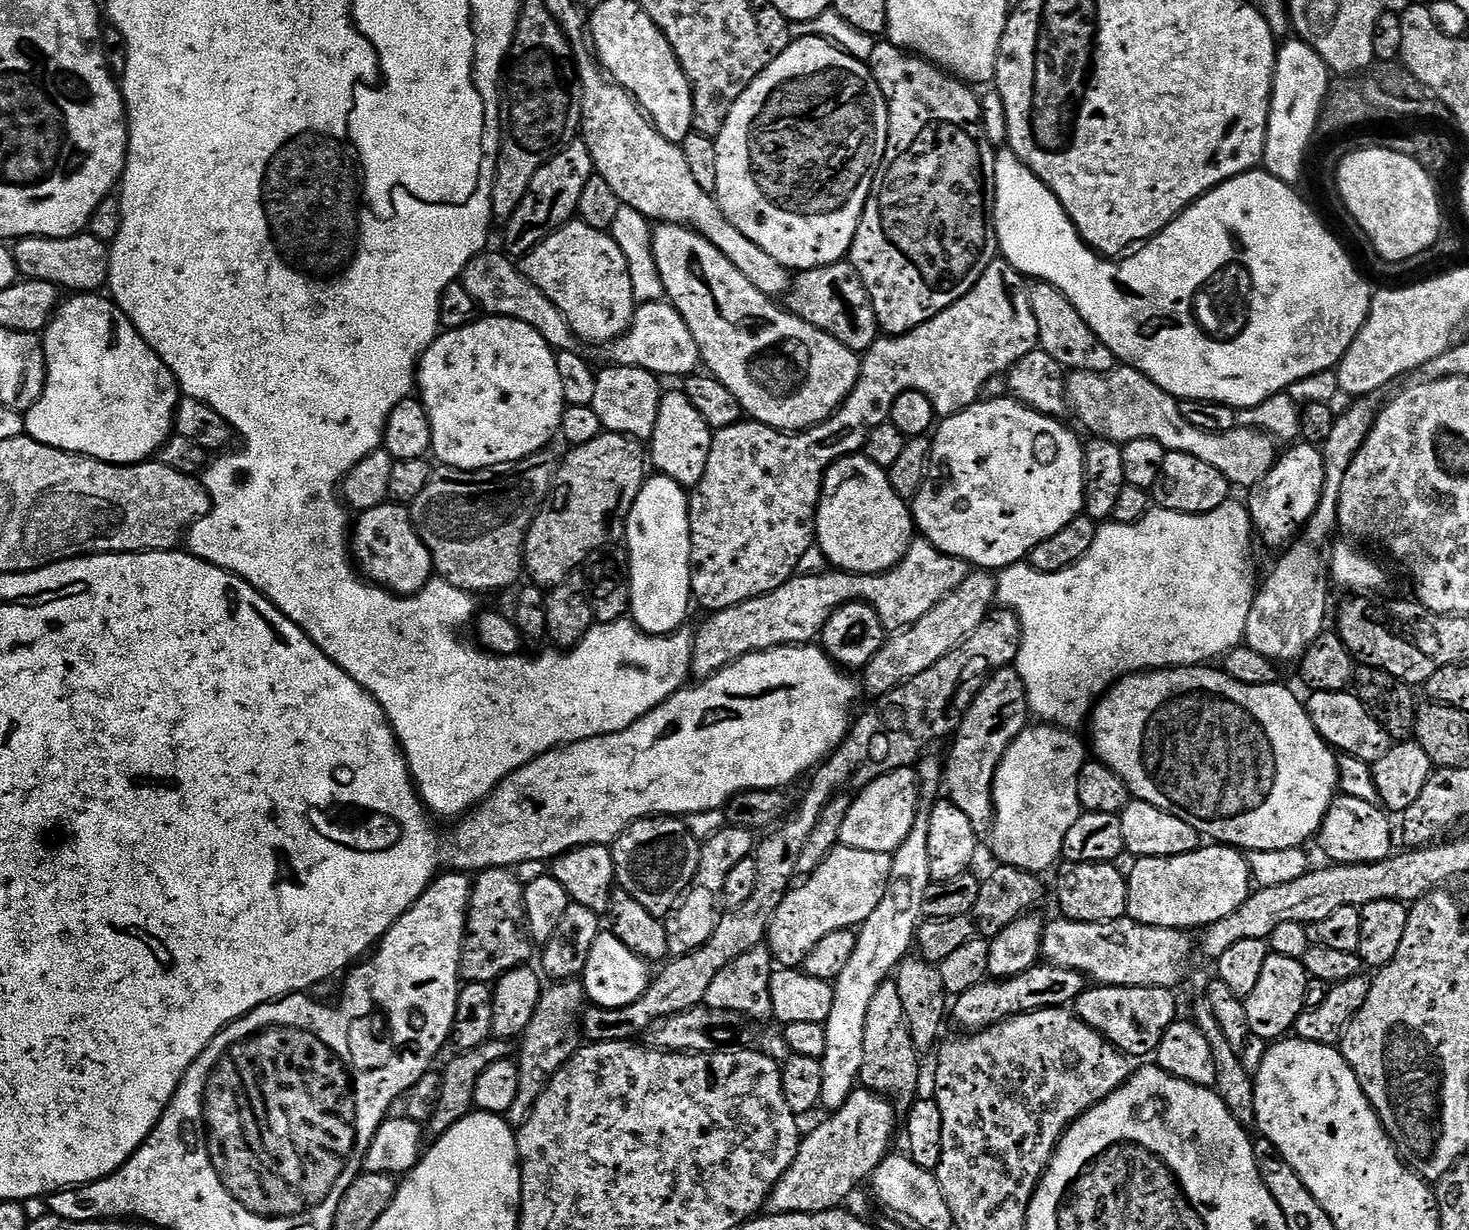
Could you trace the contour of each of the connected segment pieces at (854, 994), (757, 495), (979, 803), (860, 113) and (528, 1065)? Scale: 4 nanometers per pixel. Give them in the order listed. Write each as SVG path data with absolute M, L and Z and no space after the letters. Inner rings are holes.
M912 828L900 849L891 853L891 857L886 894L882 894L882 902L878 902L874 914L870 914L870 918L860 925L856 932L854 954L850 954L850 962L846 962L842 974L838 974L832 984L834 1002L830 1005L830 1018L826 1018L823 1025L826 1030L826 1050L820 1060L822 1098L819 1107L825 1108L828 1114L837 1112L857 1087L862 1070L862 1034L870 998L893 975L893 965L913 951L916 930L922 923L922 894L926 894L926 886L932 883L927 831Z
M993 258L988 263L986 270L978 278L976 285L958 302L954 302L946 310L942 310L934 318L930 318L922 326L904 333L902 336L885 335L883 338L877 338L869 346L868 350L863 353L860 362L860 377L856 383L856 388L844 403L824 421L823 424L817 424L814 428L801 430L795 434L782 432L778 428L771 428L765 424L755 422L741 422L731 424L725 428L715 429L712 445L710 446L710 458L706 462L706 474L702 474L700 483L697 487L691 489L690 499L688 501L688 517L690 518L690 542L692 543L692 598L693 601L702 607L708 608L709 613L721 612L735 604L741 604L747 600L758 598L762 594L770 594L778 590L792 575L799 569L802 562L802 554L806 554L813 547L814 533L816 531L816 508L820 504L820 488L824 485L824 474L828 471L828 465L844 456L851 456L859 453L864 447L864 439L874 430L874 426L885 423L892 415L892 404L898 398L898 394L903 392L920 392L926 398L930 398L932 411L937 417L953 416L955 412L962 411L963 408L969 408L971 404L977 403L981 399L980 391L982 386L991 376L999 376L1007 373L1009 368L1026 354L1037 351L1040 342L1038 334L1038 322L1034 318L1034 310L1030 306L1028 297L1028 284L1025 277L1021 276L1015 268L1009 266L1007 260L1003 258Z
M1003 666L995 669L985 680L985 684L977 692L971 706L964 713L964 716L953 735L954 742L950 754L944 760L943 785L947 799L952 801L966 818L970 818L970 826L976 832L977 837L984 838L989 835L992 826L992 782L1001 759L1003 758L1009 743L1021 733L1021 730L1028 726L1028 714L1026 711L1025 690L1021 678L1015 667Z
M800 36L793 39L786 50L782 50L782 54L778 54L778 58L774 58L774 62L770 62L770 66L766 66L766 70L762 70L762 74L758 74L754 78L754 82L750 82L750 86L746 86L746 90L736 99L734 106L730 110L730 114L724 120L723 126L720 128L718 135L715 137L716 143L716 188L714 187L714 195L716 201L720 203L720 208L724 212L724 216L734 225L739 232L746 234L746 238L750 238L750 242L754 242L763 252L770 254L770 258L774 258L781 264L783 268L789 270L803 270L816 267L826 267L832 263L843 261L845 257L851 253L852 243L854 242L854 234L860 225L860 219L864 213L864 207L868 201L868 195L872 189L872 183L876 177L876 169L880 167L880 159L884 156L884 147L888 141L888 105L884 103L884 97L876 94L873 95L872 104L856 104L864 96L864 91L870 88L870 76L862 67L861 61L855 60L854 57L848 55L843 48L835 45L830 40L823 40L820 36ZM844 96L852 104L844 104Z
M579 979L552 982L541 991L540 1001L534 1010L532 1020L524 1029L522 1039L519 1041L520 1048L518 1044L520 1077L518 1092L514 1102L510 1102L510 1110L506 1113L509 1124L519 1126L528 1119L528 1115L532 1113L532 1105L540 1097L553 1074L582 1046L582 1028L578 1023L578 1017L582 1012L580 1003L584 1004L585 1000L584 985Z

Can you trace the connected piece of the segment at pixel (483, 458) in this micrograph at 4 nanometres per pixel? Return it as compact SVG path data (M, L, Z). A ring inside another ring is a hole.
M488 314L483 318L485 320L473 319L463 328L441 331L437 335L436 341L420 357L416 374L418 399L424 405L428 421L430 422L430 430L432 431L431 455L433 457L436 455L441 460L439 463L443 467L457 468L463 472L473 472L474 470L482 470L490 466L498 466L499 464L517 463L522 458L533 456L536 452L545 451L549 447L547 444L551 442L552 435L555 437L560 431L562 414L566 407L566 401L562 394L562 380L558 378L556 352L548 345L546 338L542 338L542 334L538 334L538 330L534 330L534 326L530 326L526 322L515 320L509 316Z

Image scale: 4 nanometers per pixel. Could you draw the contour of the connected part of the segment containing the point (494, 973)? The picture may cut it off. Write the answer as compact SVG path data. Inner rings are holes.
M486 868L475 873L472 893L468 898L468 916L464 926L464 944L460 948L460 974L465 981L491 985L511 968L521 967L534 949L524 915L524 884L506 868Z

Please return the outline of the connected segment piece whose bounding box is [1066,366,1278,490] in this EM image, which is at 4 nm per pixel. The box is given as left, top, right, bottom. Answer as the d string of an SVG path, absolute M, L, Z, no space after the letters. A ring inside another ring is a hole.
M1117 366L1111 372L1069 371L1066 395L1071 411L1096 435L1121 446L1138 438L1150 438L1165 450L1190 454L1222 470L1229 485L1251 489L1272 469L1278 459L1277 441L1267 432L1251 427L1234 427L1228 432L1198 430L1180 412L1177 397L1154 383L1135 366Z

